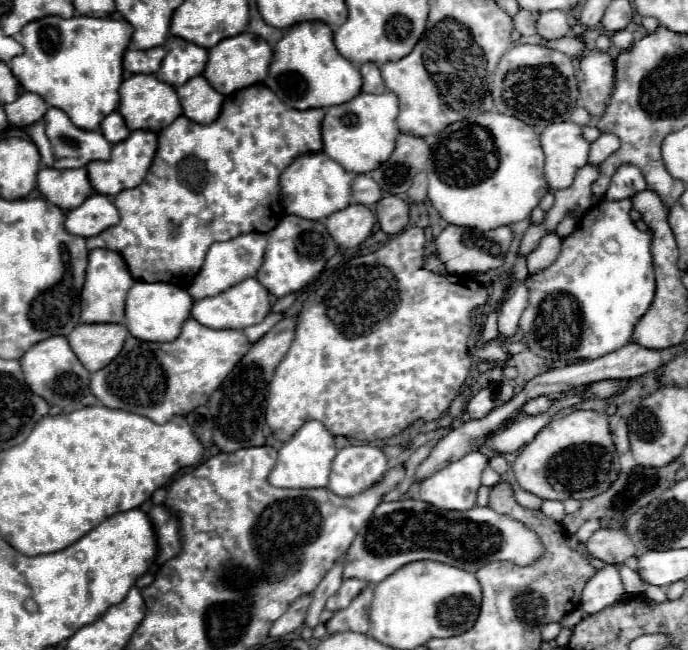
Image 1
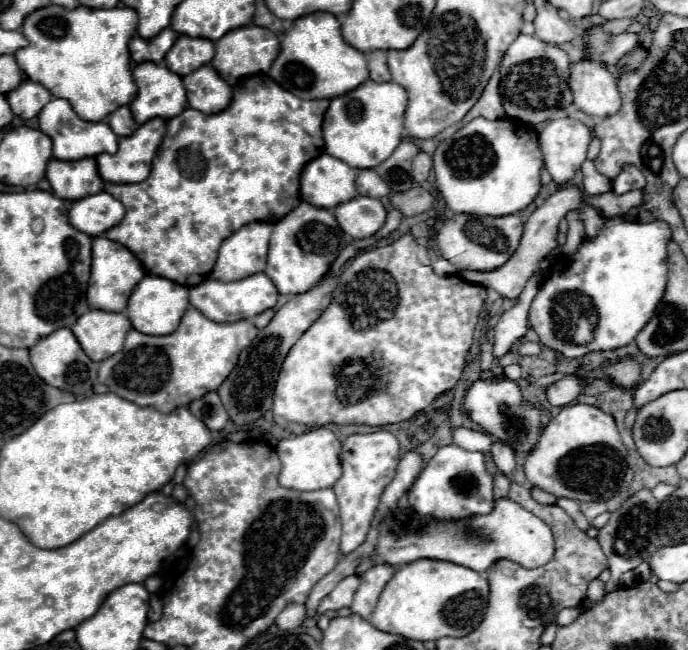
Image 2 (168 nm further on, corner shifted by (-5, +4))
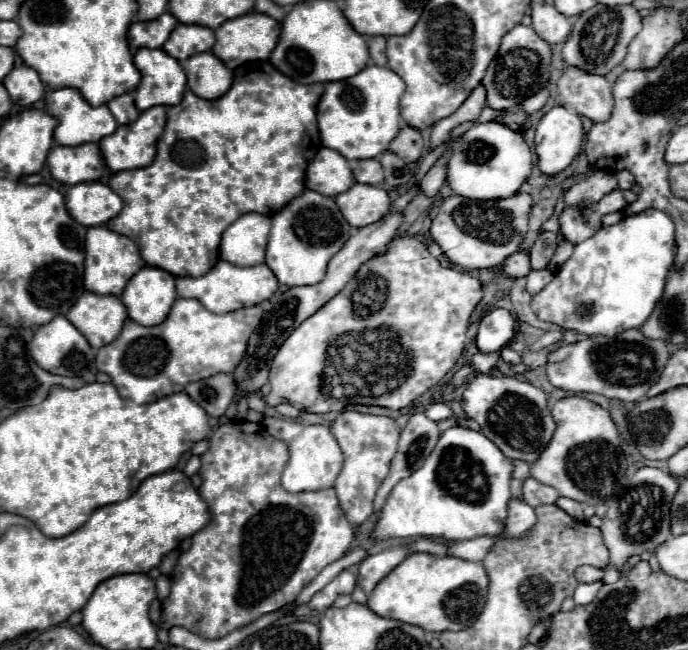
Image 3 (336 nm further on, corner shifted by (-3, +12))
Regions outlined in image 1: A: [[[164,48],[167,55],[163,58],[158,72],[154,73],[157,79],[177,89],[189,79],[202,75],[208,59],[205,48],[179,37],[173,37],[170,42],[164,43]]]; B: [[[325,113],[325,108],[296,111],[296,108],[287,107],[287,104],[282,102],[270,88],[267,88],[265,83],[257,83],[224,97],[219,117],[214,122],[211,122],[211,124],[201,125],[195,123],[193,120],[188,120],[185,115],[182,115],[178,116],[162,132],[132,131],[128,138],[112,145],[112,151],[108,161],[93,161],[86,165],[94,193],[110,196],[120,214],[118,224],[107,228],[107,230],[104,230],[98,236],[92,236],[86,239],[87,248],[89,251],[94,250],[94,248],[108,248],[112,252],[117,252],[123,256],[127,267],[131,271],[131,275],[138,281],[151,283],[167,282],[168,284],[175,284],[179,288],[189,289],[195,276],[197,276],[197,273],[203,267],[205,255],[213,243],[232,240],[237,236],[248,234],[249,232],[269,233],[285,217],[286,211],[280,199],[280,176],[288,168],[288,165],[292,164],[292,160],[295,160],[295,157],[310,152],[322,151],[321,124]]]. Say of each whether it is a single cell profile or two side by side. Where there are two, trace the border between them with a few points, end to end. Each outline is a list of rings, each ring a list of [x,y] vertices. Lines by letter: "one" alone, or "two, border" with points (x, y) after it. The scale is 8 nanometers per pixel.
A: one
B: two, border (158, 133), (155, 153), (142, 182), (134, 187), (119, 191), (111, 198)

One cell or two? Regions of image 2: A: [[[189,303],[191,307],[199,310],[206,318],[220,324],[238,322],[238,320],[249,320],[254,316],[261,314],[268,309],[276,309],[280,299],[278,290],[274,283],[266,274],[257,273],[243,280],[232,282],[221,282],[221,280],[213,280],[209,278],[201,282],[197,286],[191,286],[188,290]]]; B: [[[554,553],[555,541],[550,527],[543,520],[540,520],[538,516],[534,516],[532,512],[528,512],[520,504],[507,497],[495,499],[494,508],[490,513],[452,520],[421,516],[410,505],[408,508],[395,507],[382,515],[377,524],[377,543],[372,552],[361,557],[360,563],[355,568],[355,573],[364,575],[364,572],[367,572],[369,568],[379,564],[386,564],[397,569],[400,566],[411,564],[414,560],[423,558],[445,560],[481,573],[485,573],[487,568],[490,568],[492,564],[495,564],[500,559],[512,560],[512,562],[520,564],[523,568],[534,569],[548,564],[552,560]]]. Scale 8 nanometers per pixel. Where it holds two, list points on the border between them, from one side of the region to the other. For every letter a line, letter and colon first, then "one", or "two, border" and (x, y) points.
A: one
B: one

